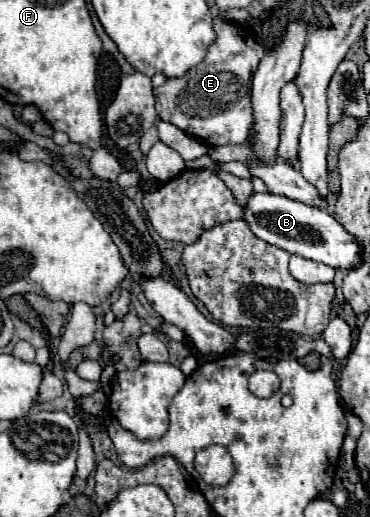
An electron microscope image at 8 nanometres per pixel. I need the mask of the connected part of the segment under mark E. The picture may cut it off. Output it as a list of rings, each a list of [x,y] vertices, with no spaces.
[[[214,18],[212,26],[216,40],[208,46],[204,60],[184,76],[168,78],[160,88],[154,88],[154,94],[160,96],[160,118],[174,122],[174,126],[208,146],[244,144],[252,126],[250,82],[260,58],[264,58],[264,48],[238,24]]]

